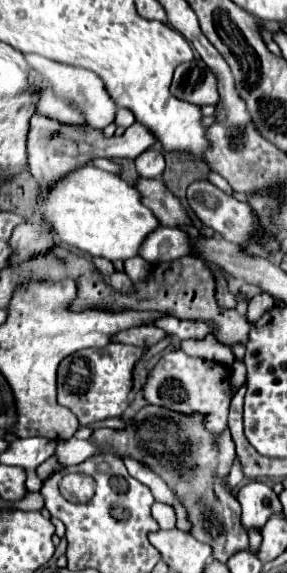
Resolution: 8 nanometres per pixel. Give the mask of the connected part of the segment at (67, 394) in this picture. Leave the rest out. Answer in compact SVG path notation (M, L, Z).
M107 344L105 348L87 348L67 356L57 374L59 404L67 406L73 414L77 414L81 426L105 420L105 418L121 418L129 408L129 394L133 390L133 370L139 358L145 354L145 348L127 346L127 344Z

